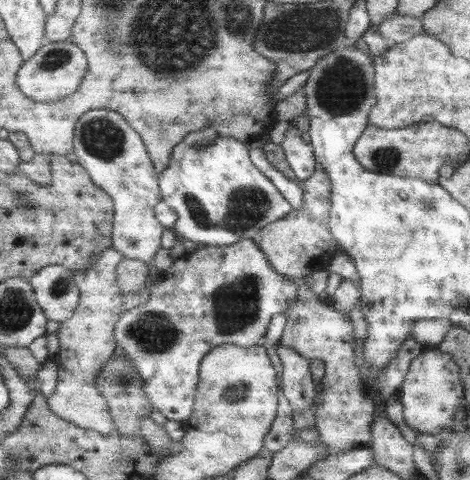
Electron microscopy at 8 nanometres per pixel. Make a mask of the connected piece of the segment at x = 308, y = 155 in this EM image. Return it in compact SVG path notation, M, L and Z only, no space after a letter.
M289 127L280 146L289 166L300 181L308 179L314 173L317 161L313 147L302 140L296 128Z

